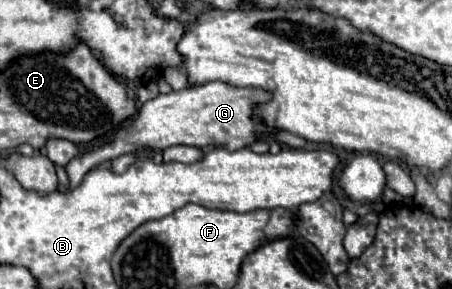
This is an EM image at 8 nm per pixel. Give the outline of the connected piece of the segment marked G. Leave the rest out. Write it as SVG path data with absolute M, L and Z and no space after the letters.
M211 82L211 86L191 86L191 88L185 88L185 90L177 90L177 92L169 92L169 94L159 94L157 98L145 102L135 120L131 120L129 126L125 128L119 128L115 132L115 136L109 140L109 142L103 142L101 146L97 148L89 148L89 150L81 150L67 166L65 166L65 172L69 176L69 186L79 186L79 182L83 180L83 176L99 166L101 162L107 162L107 160L113 160L121 154L129 154L129 152L135 152L139 148L153 148L153 150L165 150L169 146L177 146L177 144L185 144L185 146L223 146L227 150L239 150L239 148L245 148L249 146L253 140L257 140L263 132L269 132L269 130L263 130L263 126L255 126L255 122L251 122L251 115L253 108L257 104L267 102L271 99L269 92L258 88L237 88L233 86L223 86L223 82Z

